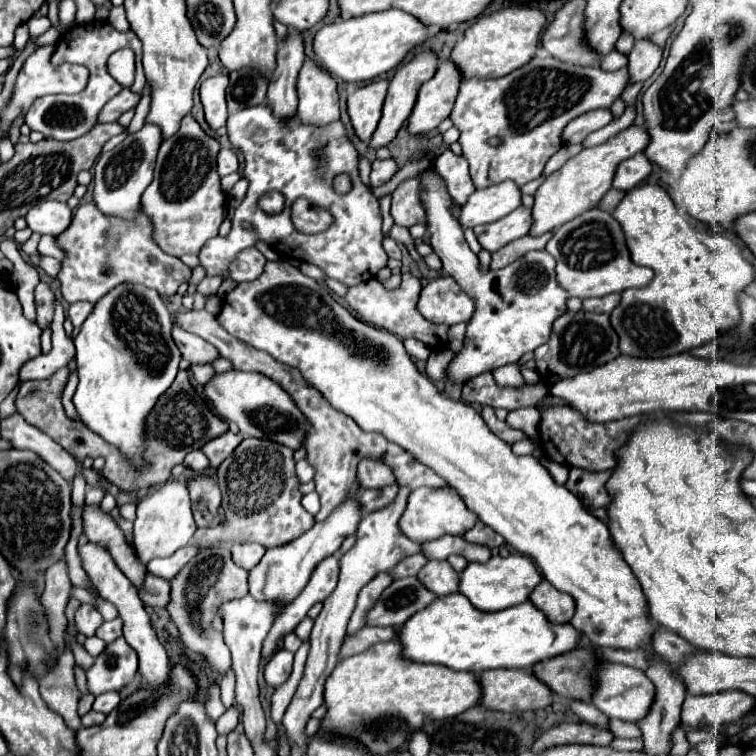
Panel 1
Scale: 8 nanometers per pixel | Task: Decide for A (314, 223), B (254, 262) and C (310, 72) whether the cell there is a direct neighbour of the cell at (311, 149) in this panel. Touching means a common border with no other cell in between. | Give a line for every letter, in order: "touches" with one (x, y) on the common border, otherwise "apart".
A: touches (313, 204)
B: touches (238, 254)
C: touches (314, 124)

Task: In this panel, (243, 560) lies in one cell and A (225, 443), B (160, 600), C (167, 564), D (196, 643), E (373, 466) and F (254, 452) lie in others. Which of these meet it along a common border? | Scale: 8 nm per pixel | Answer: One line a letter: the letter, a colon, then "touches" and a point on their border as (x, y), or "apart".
A: apart
B: apart
C: apart
D: touches (235, 561)
E: apart
F: touches (250, 541)

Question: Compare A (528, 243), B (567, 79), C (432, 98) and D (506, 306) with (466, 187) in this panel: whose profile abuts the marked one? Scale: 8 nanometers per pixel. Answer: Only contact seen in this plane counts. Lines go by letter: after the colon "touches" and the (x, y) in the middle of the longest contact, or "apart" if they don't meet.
A: apart
B: touches (469, 172)
C: apart
D: touches (445, 184)

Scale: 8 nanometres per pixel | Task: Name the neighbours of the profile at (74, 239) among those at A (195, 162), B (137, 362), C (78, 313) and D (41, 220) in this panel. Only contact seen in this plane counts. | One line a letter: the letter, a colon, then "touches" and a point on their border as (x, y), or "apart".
A: touches (153, 239)
B: touches (134, 283)
C: touches (82, 301)
D: touches (68, 226)

